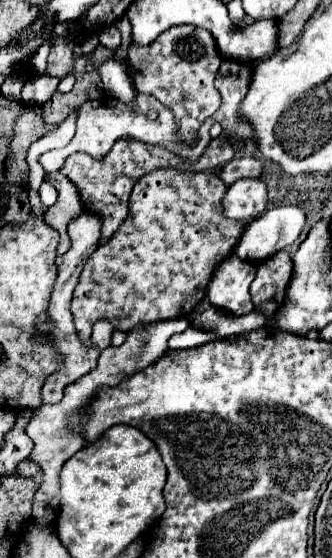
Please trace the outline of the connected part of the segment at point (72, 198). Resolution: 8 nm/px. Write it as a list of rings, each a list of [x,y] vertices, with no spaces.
[[[60,171],[48,173],[46,181],[52,183],[54,189],[58,189],[58,201],[46,209],[44,221],[54,229],[58,229],[60,233],[58,255],[64,255],[70,249],[70,237],[66,227],[70,219],[82,213],[82,201],[80,201],[80,195],[76,193],[76,185],[72,185],[72,181],[68,181],[68,177],[64,177]]]

